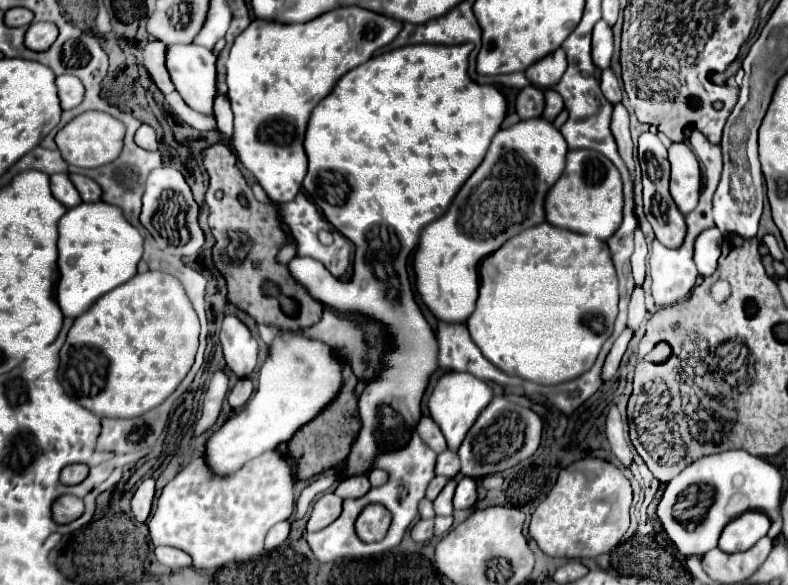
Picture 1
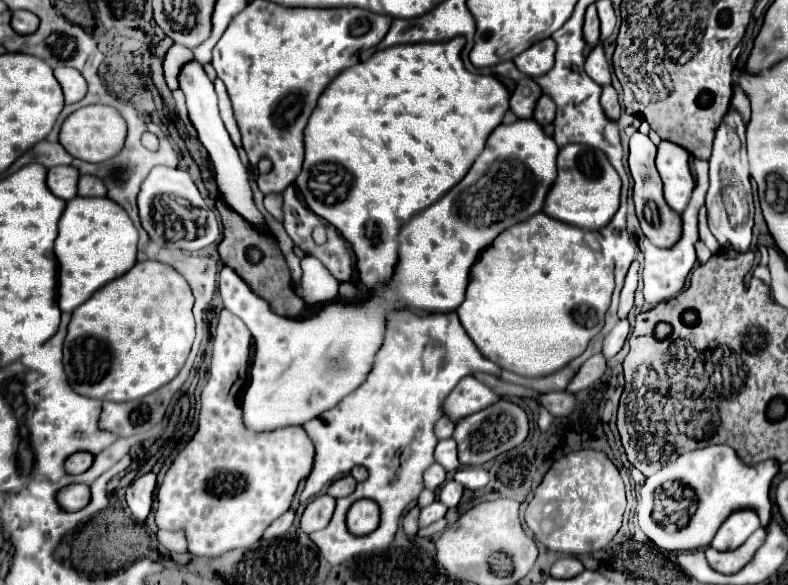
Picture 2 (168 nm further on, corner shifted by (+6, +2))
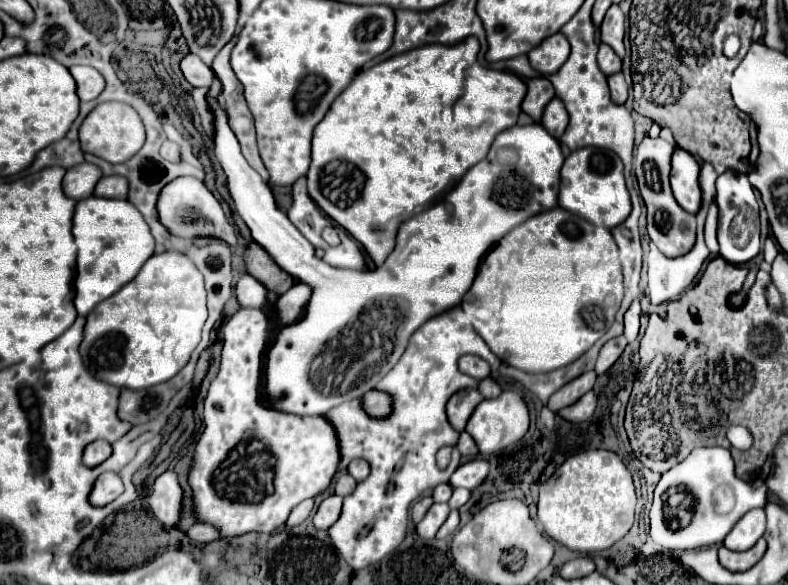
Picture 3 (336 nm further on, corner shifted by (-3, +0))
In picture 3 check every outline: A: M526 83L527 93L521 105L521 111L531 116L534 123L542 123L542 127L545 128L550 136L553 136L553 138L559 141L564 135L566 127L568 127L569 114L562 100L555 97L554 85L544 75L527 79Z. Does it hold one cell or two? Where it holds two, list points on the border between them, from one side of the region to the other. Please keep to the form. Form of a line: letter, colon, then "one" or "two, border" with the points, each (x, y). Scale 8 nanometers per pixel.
A: two, border (554, 96), (543, 108), (540, 117), (541, 122)

